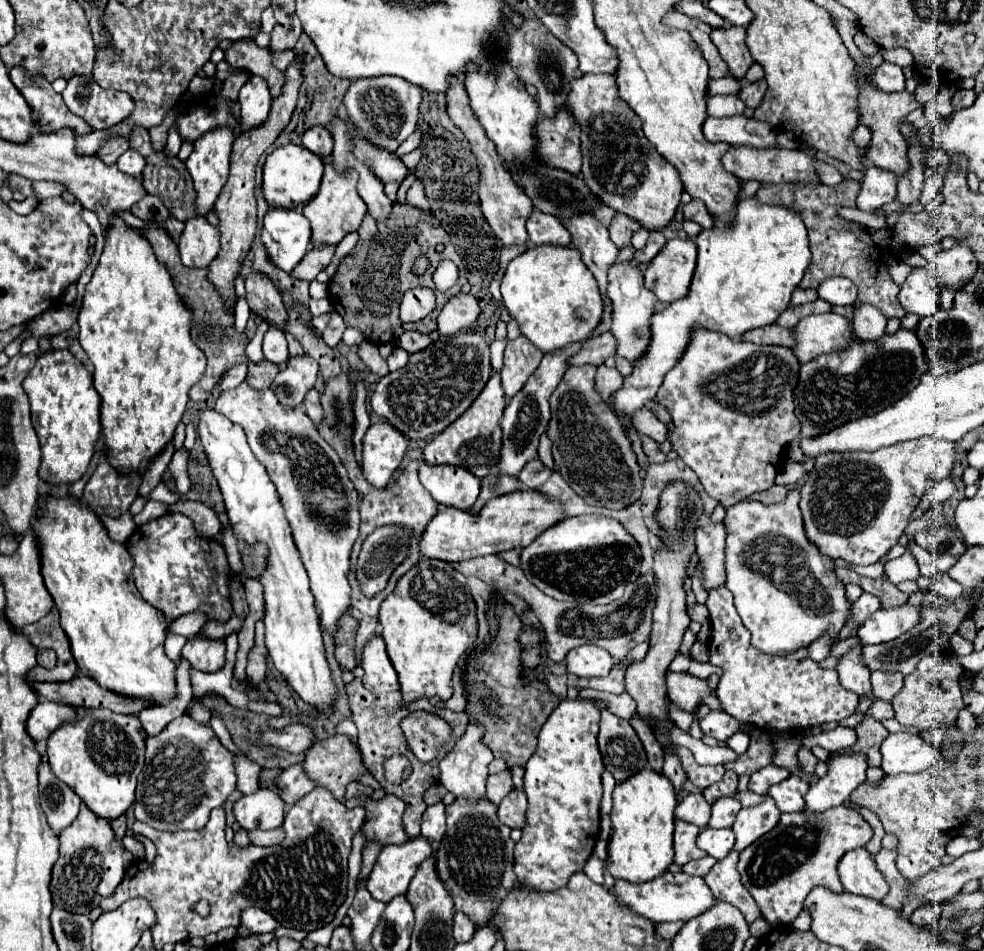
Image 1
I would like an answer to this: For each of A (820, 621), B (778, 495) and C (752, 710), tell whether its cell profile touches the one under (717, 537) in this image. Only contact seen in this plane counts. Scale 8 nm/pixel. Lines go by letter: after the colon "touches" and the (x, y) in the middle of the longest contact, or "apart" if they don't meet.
A: touches (724, 550)
B: apart
C: touches (716, 586)

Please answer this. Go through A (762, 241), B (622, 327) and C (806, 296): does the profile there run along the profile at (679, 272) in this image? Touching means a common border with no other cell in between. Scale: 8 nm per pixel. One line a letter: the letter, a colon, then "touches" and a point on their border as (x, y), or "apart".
A: touches (692, 275)
B: touches (648, 289)
C: apart

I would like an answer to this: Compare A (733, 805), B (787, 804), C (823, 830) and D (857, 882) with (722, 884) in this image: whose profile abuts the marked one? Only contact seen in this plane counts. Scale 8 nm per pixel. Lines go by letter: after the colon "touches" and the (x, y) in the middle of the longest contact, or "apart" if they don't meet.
A: apart
B: apart
C: touches (747, 888)
D: apart

